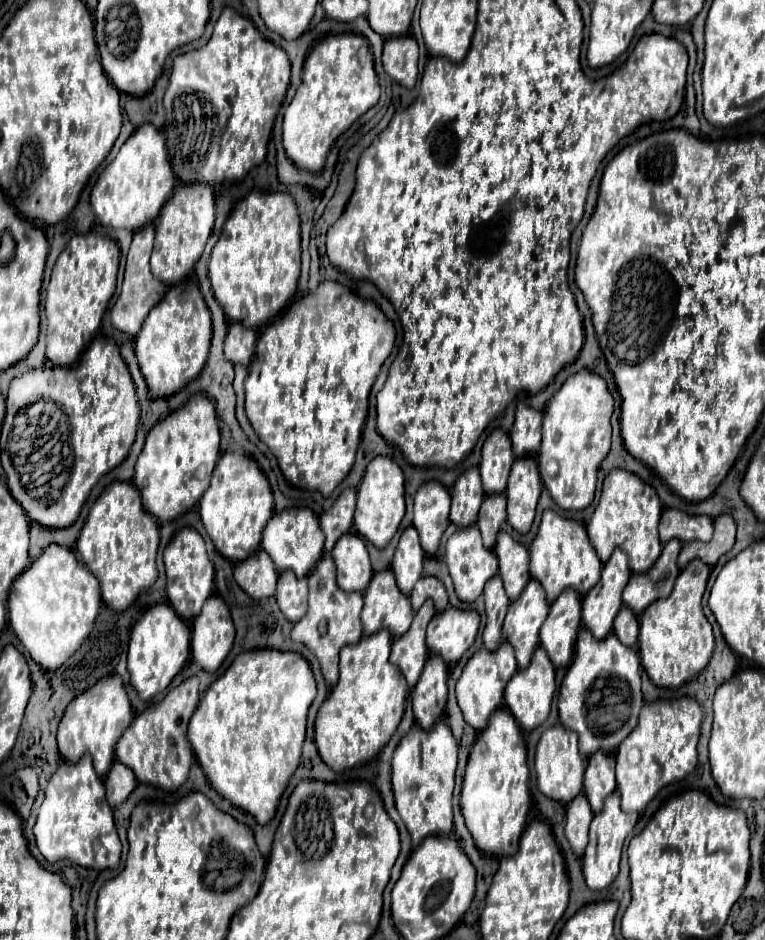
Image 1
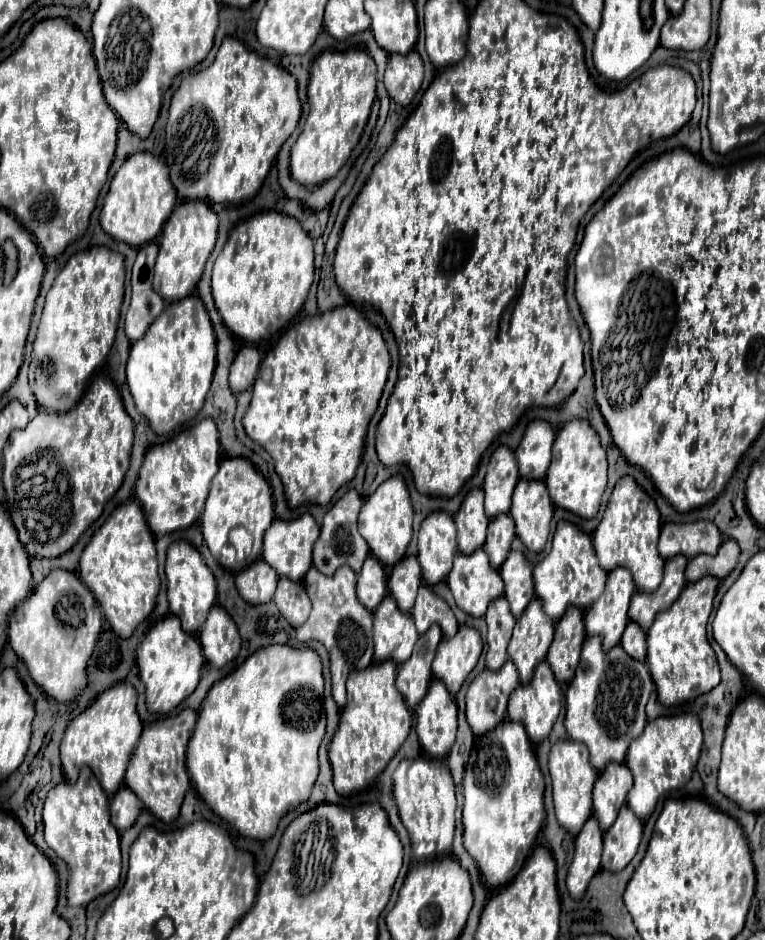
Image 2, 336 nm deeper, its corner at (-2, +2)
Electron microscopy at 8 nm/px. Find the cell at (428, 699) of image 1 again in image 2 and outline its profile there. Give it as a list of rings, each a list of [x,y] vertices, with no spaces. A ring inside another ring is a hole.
[[[433,680],[417,708],[417,736],[423,750],[437,760],[447,758],[457,732],[457,704],[445,682]]]

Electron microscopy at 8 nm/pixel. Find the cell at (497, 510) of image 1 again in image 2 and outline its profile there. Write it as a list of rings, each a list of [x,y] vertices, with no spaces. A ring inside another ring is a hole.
[[[499,514],[489,522],[487,540],[483,544],[491,566],[501,568],[501,562],[505,560],[505,554],[511,550],[511,540],[515,538],[515,522],[509,514]]]

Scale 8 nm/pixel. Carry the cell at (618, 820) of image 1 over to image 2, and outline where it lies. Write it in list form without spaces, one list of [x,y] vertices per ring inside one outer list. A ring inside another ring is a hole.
[[[621,806],[617,820],[603,834],[603,860],[601,868],[607,872],[621,872],[635,856],[643,834],[641,820],[627,808]]]

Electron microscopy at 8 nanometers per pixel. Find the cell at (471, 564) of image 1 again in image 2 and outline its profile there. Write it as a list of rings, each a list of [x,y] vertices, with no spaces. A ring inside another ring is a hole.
[[[483,548],[473,554],[457,554],[447,576],[457,606],[471,616],[485,616],[487,604],[503,594],[501,574],[489,564]]]

